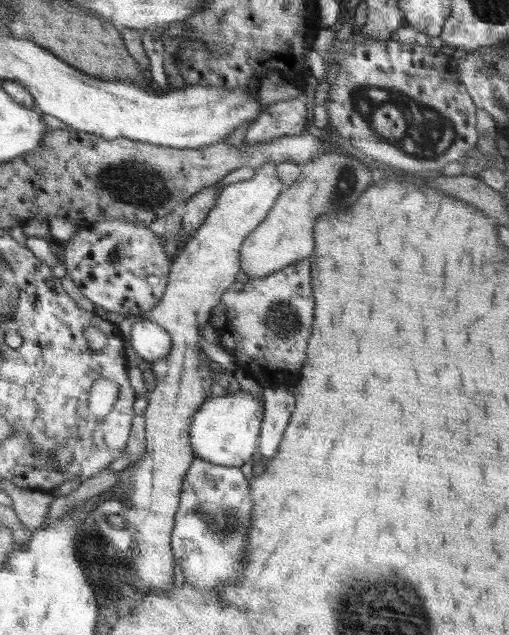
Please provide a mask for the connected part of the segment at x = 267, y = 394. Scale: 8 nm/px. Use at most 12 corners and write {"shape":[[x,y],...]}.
{"shape":[[284,386],[266,387],[257,458],[278,451],[295,408]]}

